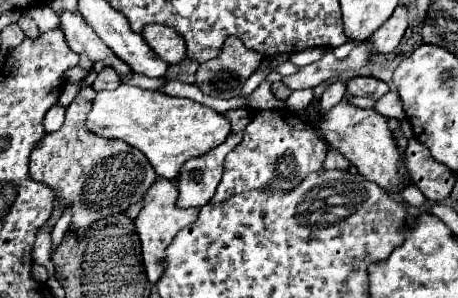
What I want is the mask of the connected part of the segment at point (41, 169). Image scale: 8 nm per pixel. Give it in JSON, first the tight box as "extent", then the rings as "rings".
{"extent":[29,95,157,237],"rings":[[[77,95],[67,107],[63,127],[45,135],[33,149],[29,161],[29,177],[47,185],[55,193],[55,203],[61,203],[63,209],[71,209],[69,231],[77,237],[85,237],[95,221],[127,211],[133,203],[141,201],[157,179],[155,169],[139,149],[87,131],[85,117],[89,103],[89,99]]]}

